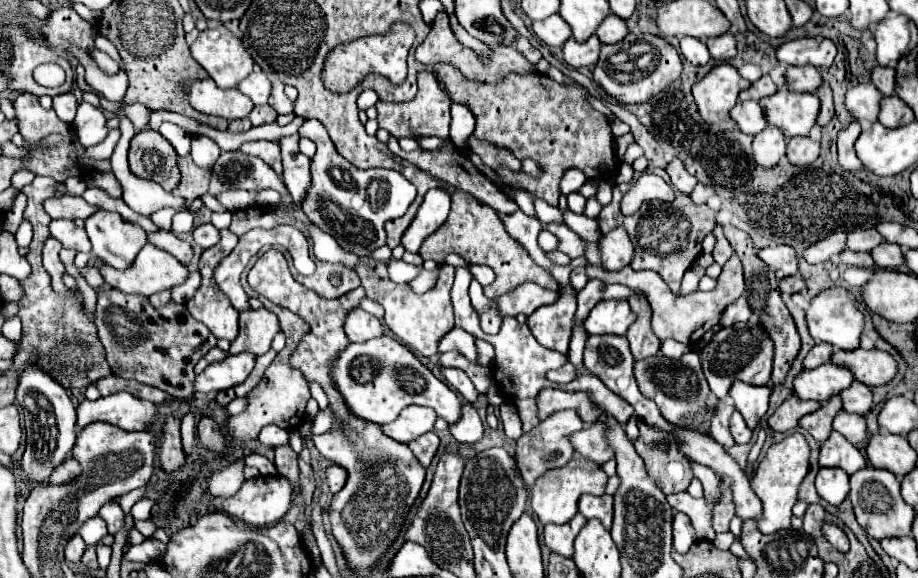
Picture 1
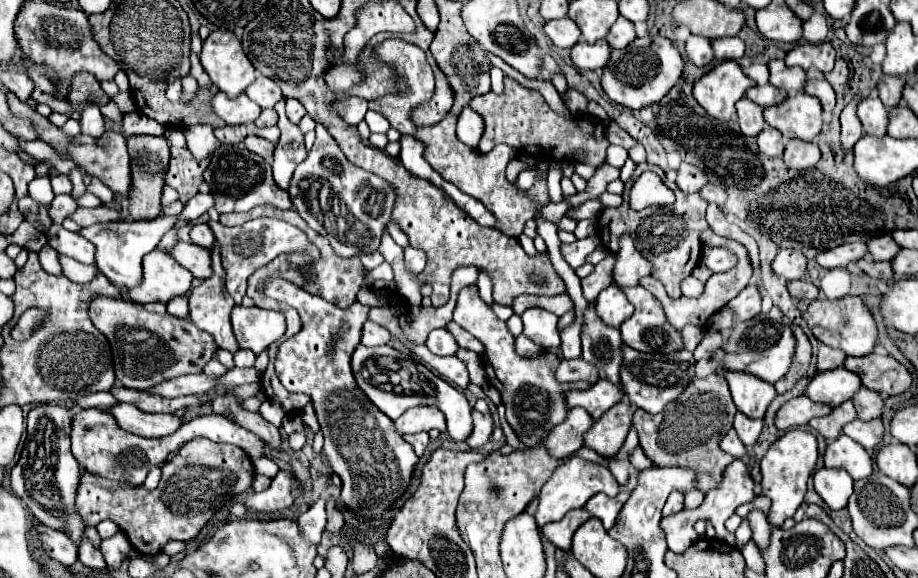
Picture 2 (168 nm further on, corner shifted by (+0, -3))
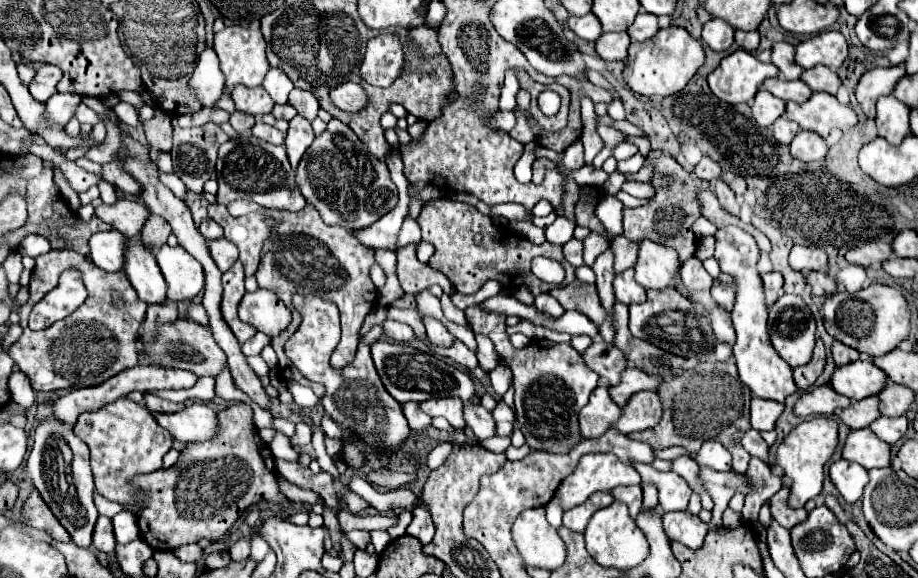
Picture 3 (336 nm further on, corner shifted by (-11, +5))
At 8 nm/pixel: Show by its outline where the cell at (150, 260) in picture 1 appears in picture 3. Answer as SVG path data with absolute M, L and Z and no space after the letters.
M161 246L155 252L155 260L169 284L169 300L193 300L205 286L205 276L201 264L185 252L181 246Z

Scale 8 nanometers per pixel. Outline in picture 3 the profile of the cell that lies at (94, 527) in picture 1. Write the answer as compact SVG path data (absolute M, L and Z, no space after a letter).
M129 510L119 512L113 518L113 526L115 526L115 538L119 544L127 544L131 540L135 540L139 536L139 526L137 526L137 516L131 514Z

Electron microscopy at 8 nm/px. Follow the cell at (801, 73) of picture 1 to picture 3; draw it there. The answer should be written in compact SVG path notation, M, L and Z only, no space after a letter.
M777 42L773 44L771 62L781 70L781 74L787 80L797 80L803 72L803 68L795 62L795 46L789 42Z

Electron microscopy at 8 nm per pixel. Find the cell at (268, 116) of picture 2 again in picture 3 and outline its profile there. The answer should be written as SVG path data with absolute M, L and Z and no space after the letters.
M275 104L273 116L275 118L283 118L283 120L291 120L293 116L297 116L297 110L291 104Z

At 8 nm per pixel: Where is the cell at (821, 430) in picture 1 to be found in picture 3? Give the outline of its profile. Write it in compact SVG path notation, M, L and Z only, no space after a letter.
M869 396L865 400L853 402L849 408L837 410L835 416L839 420L843 420L853 430L867 428L873 420L877 420L881 416L881 412L879 412L879 398L877 396Z

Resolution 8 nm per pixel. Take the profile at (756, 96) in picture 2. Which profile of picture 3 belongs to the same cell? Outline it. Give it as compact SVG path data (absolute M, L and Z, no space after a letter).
M769 78L769 80L763 82L763 88L769 90L773 96L785 100L785 102L789 102L789 100L793 100L793 102L805 102L813 94L807 88L807 84L803 84L801 80L789 82L789 80L781 80L781 78Z

